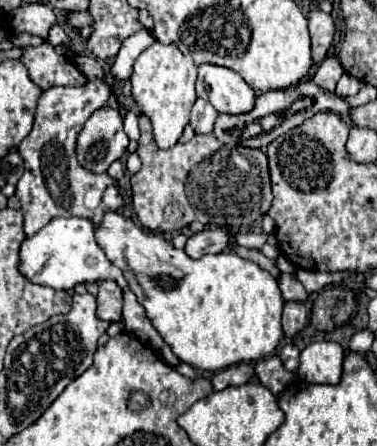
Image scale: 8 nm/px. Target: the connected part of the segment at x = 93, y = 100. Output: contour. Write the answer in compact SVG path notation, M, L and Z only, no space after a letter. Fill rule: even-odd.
M101 79L88 80L85 85L76 88L56 86L40 96L34 128L18 146L18 154L24 160L24 174L16 184L16 198L22 204L26 236L36 234L56 216L88 218L94 228L98 228L100 220L104 218L104 212L116 212L124 206L124 198L118 192L118 182L112 176L108 176L106 172L88 172L76 160L76 138L84 122L96 108L104 106L110 97L111 87ZM90 188L102 192L102 202L96 210L90 210L84 204L84 196Z

